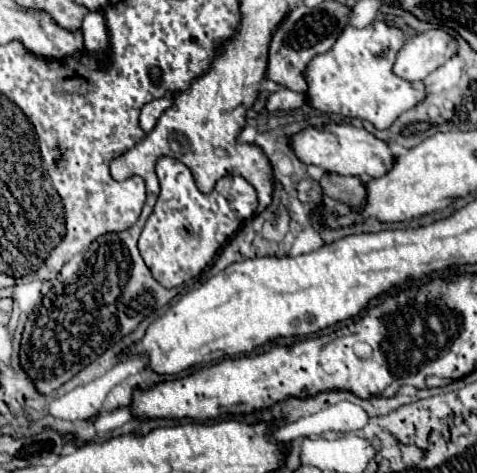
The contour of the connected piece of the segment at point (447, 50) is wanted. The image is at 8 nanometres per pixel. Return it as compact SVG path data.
M429 30L407 40L397 54L393 72L407 80L417 82L427 78L435 68L447 62L457 50L457 42L443 30Z

